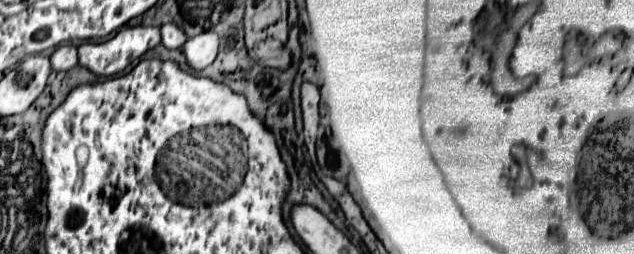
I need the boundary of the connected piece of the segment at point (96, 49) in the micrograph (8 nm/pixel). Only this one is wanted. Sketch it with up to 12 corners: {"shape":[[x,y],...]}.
{"shape":[[124,27],[80,45],[78,57],[112,77],[158,43],[160,27]]}

